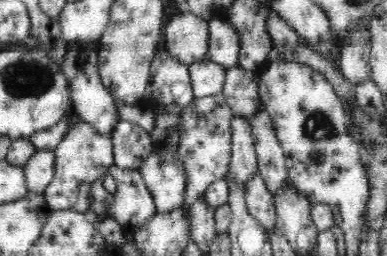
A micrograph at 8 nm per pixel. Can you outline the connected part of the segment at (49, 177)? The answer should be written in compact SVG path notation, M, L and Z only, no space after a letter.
M38 150L22 167L30 192L44 194L53 180L56 157L53 151Z

